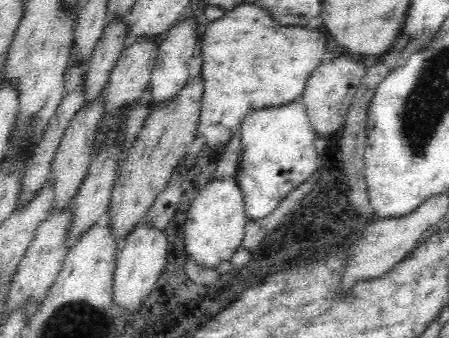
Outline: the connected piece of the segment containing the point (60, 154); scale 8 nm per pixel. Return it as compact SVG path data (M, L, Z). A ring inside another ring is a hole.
M102 94L93 101L75 114L65 130L62 142L56 150L54 160L52 160L48 178L52 181L52 187L54 187L54 202L52 202L49 214L57 213L66 207L72 206L74 196L84 177L88 174L94 156L92 144L94 144L94 138L96 138L96 132L98 132L98 124L104 120L105 111L105 104L103 104L105 101Z

